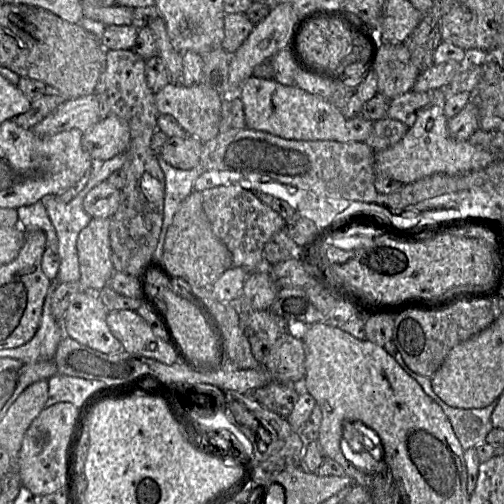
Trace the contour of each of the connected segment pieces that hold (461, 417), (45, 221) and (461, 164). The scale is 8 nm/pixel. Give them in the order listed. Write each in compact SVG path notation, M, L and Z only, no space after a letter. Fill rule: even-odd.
M392 341L386 343L383 348L410 377L418 382L423 391L442 408L464 451L485 443L487 434L493 429L491 415L496 406L496 400L489 406L480 409L450 407L435 394L430 378L416 374L405 364Z
M42 200L17 208L19 225L26 231L42 230L46 235L46 247L58 251L58 238Z
M434 104L418 116L399 142L375 152L375 172L377 176L388 176L406 185L434 174L460 175L480 170L494 161L491 153L469 141L452 139L442 104Z

